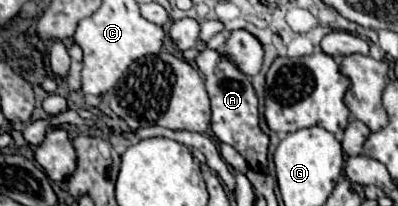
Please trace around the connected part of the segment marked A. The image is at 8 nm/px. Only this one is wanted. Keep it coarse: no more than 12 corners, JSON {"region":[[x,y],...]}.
{"region":[[204,47],[196,65],[212,131],[252,171],[268,167],[252,77]]}

